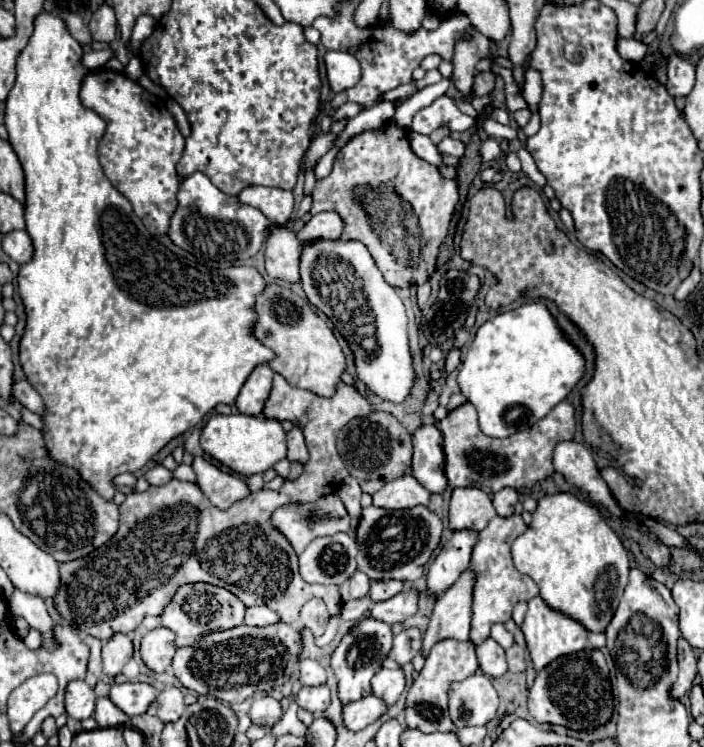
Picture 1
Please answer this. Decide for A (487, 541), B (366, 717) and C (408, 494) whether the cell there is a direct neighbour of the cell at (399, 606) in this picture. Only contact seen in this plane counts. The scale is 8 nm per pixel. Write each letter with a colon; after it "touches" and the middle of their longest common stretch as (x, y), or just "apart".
A: apart
B: apart
C: apart

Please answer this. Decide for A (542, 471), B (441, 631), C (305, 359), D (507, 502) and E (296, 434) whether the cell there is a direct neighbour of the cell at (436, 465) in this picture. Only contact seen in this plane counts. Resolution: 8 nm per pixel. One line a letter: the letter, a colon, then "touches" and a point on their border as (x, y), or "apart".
A: touches (443, 454)
B: apart
C: apart
D: apart
E: apart

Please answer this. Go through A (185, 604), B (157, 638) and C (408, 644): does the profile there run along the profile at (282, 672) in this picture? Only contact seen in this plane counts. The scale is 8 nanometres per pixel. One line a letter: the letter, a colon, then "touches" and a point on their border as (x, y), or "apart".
A: touches (210, 632)
B: touches (172, 657)
C: apart

